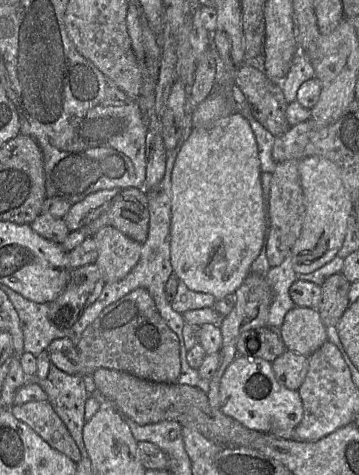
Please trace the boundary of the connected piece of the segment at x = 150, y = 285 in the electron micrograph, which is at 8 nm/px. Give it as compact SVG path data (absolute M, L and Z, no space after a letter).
M181 128L180 137L179 137L178 142L177 142L177 144L176 144L176 147L175 147L174 149L170 150L170 151L166 151L166 156L165 156L165 171L164 171L164 175L163 175L161 181L159 182L158 186L157 186L153 191L151 191L151 192L149 192L149 193L146 192L146 191L144 190L144 192L145 192L145 194L146 194L146 196L147 196L147 205L148 205L148 211L149 211L149 222L148 222L148 235L147 235L146 241L145 241L145 242L142 244L142 246L141 246L141 258L140 258L139 262L137 263L137 265L132 269L132 271L131 271L125 278L123 278L122 280L119 280L119 281L117 281L117 282L106 283L106 284L103 286L103 288L102 288L100 294L99 294L99 291L96 291L95 294L94 294L93 296L90 297L90 299L89 299L89 301L88 301L88 306L81 312L80 316L78 317L78 319L76 320L76 322L70 327L70 329L72 330L73 342L74 342L75 345L77 346L77 341L78 341L79 338L81 337L82 332L83 332L83 331L84 331L84 330L85 330L85 329L86 329L86 328L87 328L87 327L88 327L88 326L89 326L89 325L90 325L90 324L99 316L99 315L100 315L100 313L101 313L106 307L108 307L108 306L111 305L112 303L116 302L116 301L119 300L120 298L124 297L125 295L127 295L127 294L130 293L131 291L133 291L133 290L135 290L135 289L137 289L137 288L144 288L144 289L146 289L146 290L148 291L148 293L149 293L150 296L152 297L152 299L153 299L153 301L154 301L154 304L155 304L155 307L156 307L157 311L159 312L160 316L163 318L163 320L166 322L166 324L167 324L167 325L169 326L169 328L176 334L176 336L177 336L177 338L178 338L178 343L179 343L179 357L180 357L180 374L179 374L179 377L178 377L176 383L178 383L178 384L183 384L183 385L189 385L189 386L192 386L192 387L199 388L199 389L201 389L204 393L207 394L207 392L208 392L208 390L209 390L209 380L204 380L204 379L202 379L202 378L199 376L197 369L192 368L192 367L188 364L188 362L187 362L187 360L186 360L186 353L187 353L187 350L186 350L186 348L185 348L184 340L183 340L183 337L182 337L182 329L183 329L183 326L184 326L185 322L184 322L184 320L183 320L182 314L180 314L180 313L176 312L175 310L173 310L173 308L171 307L171 302L169 302L169 301L167 300L166 295L165 295L165 285L166 285L166 282L168 281L169 277L173 274L173 269L172 269L172 266L171 266L171 263L170 263L171 172L172 172L172 170L173 170L173 166L174 166L176 157L177 157L177 155L178 155L178 152L179 152L179 150L180 150L180 148L181 148L181 146L182 146L182 144L180 144L180 142L179 142L179 141L180 141L180 138L181 138L181 136L182 136L182 133L183 133L183 131L182 131L182 128Z

